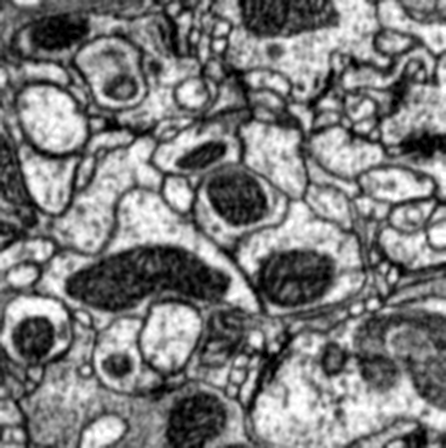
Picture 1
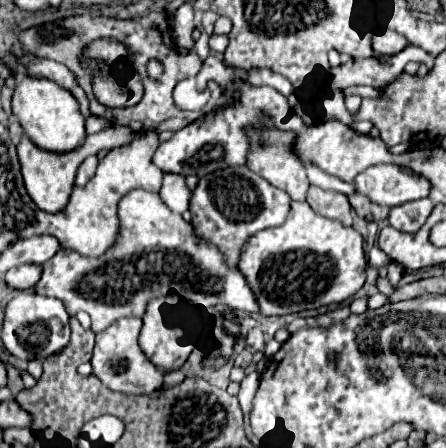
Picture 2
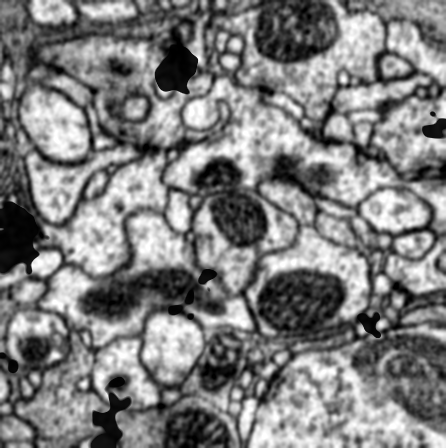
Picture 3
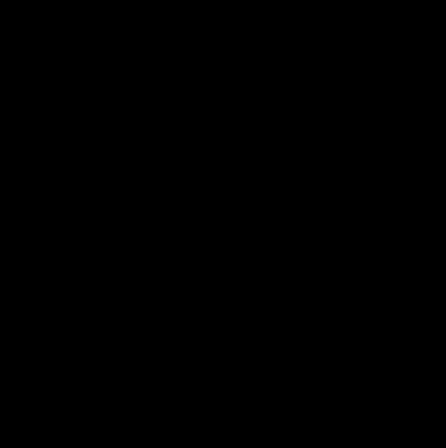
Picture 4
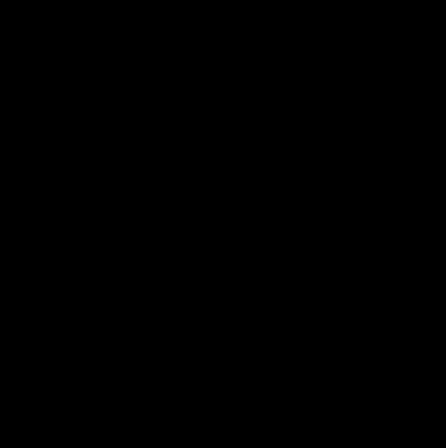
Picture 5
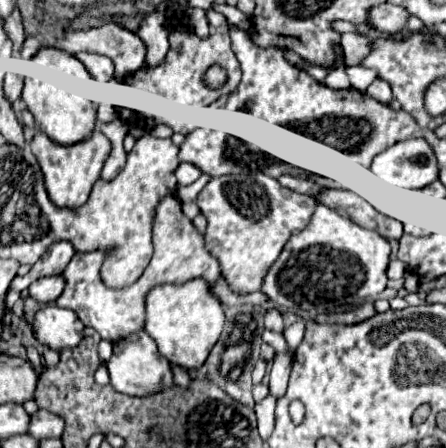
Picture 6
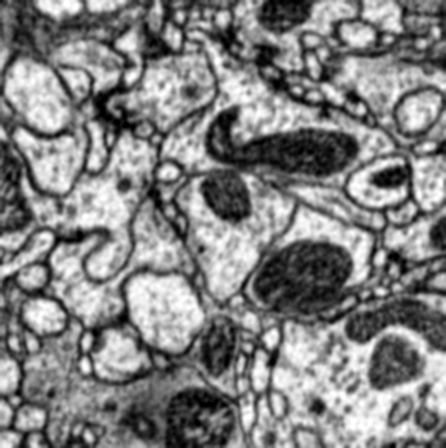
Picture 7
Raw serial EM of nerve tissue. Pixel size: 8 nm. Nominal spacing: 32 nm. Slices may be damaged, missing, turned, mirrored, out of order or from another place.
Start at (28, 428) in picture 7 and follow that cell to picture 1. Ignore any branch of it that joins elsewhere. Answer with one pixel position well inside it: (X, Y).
(6, 413)

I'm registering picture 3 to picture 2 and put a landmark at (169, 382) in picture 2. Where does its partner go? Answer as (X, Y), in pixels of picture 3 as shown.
(168, 401)

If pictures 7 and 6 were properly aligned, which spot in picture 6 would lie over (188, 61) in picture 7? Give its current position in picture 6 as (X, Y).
(212, 44)

